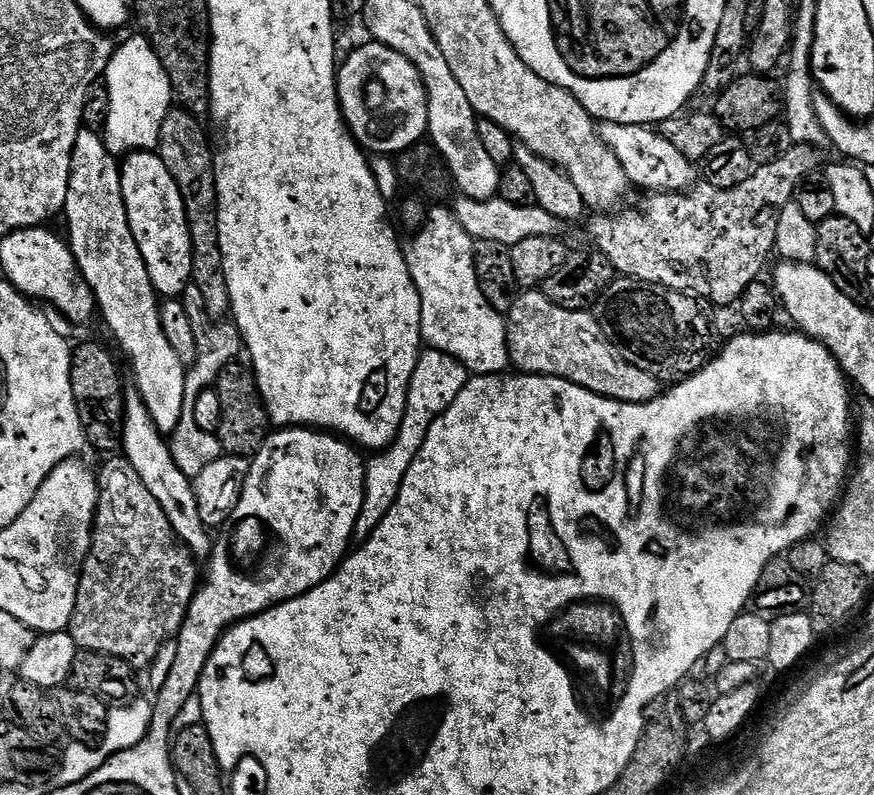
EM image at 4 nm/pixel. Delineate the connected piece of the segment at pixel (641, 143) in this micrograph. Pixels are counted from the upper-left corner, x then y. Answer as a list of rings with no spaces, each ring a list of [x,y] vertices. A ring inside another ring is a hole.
[[[605,124],[598,128],[602,142],[622,162],[622,170],[626,170],[629,181],[633,185],[645,184],[657,192],[682,192],[693,187],[692,180],[693,161],[687,160],[682,154],[678,154],[675,146],[670,146],[666,138],[662,138],[659,131],[642,124]]]

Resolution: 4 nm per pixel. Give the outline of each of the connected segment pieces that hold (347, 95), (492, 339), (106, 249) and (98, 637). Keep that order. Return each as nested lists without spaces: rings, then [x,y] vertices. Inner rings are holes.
[[[367,42],[356,48],[348,57],[343,57],[336,78],[336,92],[340,95],[340,108],[344,111],[344,121],[352,131],[356,143],[365,153],[377,152],[380,156],[403,154],[416,147],[425,139],[428,131],[428,95],[424,89],[424,79],[406,57],[390,50],[390,46]]]
[[[431,208],[412,241],[407,241],[408,269],[422,302],[420,335],[428,348],[450,354],[469,373],[498,376],[509,371],[508,321],[486,302],[476,277],[476,241],[455,218],[453,209]]]
[[[82,130],[74,142],[70,190],[66,194],[62,216],[63,219],[68,219],[66,239],[76,259],[76,264],[80,267],[80,275],[84,277],[94,294],[99,315],[101,317],[104,315],[109,330],[116,335],[121,350],[128,355],[128,360],[132,363],[132,372],[136,375],[135,391],[140,393],[146,410],[150,410],[150,418],[154,426],[158,426],[158,430],[162,433],[171,434],[178,426],[178,418],[182,418],[182,406],[186,394],[186,366],[178,362],[166,334],[162,332],[161,301],[150,282],[146,262],[142,262],[138,242],[134,242],[134,234],[130,230],[126,202],[122,198],[120,164],[108,148],[105,137],[101,133],[99,136],[96,132]]]
[[[120,454],[105,460],[108,461],[98,468],[100,497],[96,523],[92,525],[92,548],[80,575],[78,598],[67,631],[71,632],[77,649],[122,658],[136,670],[147,669],[156,661],[162,646],[184,625],[188,607],[196,597],[198,561],[178,538],[174,526],[170,526],[170,518],[162,514],[162,506],[146,490],[146,482],[138,478],[134,466]]]

